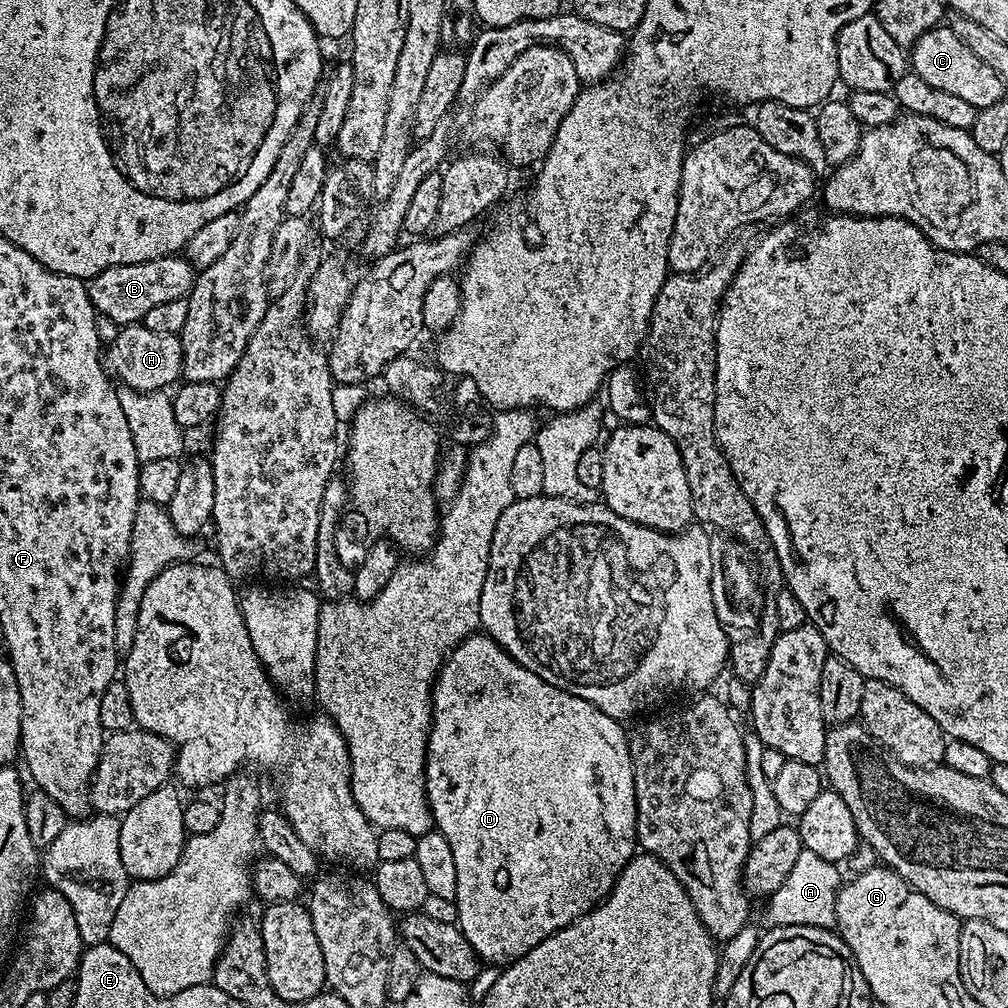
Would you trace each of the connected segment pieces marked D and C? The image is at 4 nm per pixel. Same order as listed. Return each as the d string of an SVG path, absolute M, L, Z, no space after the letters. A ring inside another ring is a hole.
M487 634L468 636L448 653L432 686L432 728L428 731L424 785L435 831L450 842L450 850L454 854L454 866L458 873L456 924L485 965L513 964L534 950L538 942L570 926L579 916L601 904L612 892L618 874L622 874L624 867L637 855L634 766L628 745L630 736L627 731L624 733L624 727L621 721L610 718L610 714L586 702L586 698L578 698L578 694L550 686L550 682L538 678L538 674L526 670L526 666L518 663L497 640Z
M946 26L931 28L918 42L910 49L910 68L922 78L922 82L927 82L929 86L934 86L934 90L946 90L949 94L954 94L957 98L963 98L965 102L970 102L970 106L985 108L994 106L994 102L1005 99L1006 82L962 42L962 38L954 35L954 30Z

